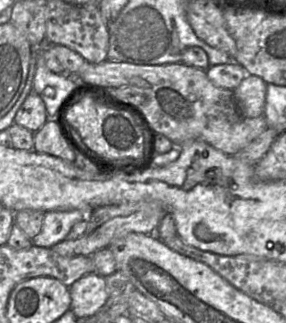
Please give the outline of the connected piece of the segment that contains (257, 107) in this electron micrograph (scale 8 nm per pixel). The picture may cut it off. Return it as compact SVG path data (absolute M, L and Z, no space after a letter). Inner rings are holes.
M247 75L233 90L236 106L241 115L247 118L263 116L267 83L255 75Z

